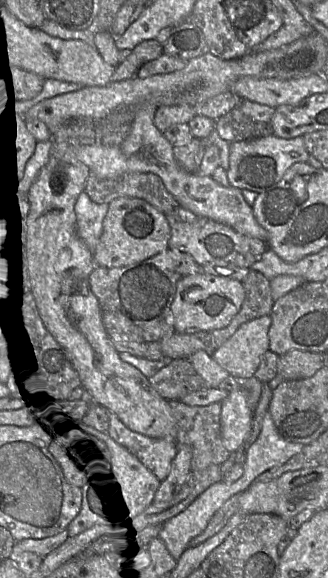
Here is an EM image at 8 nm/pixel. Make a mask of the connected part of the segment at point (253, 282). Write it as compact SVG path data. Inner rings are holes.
M250 269L242 285L245 297L238 313L227 326L210 332L217 347L226 342L242 324L271 314L274 300L270 280L261 272Z

